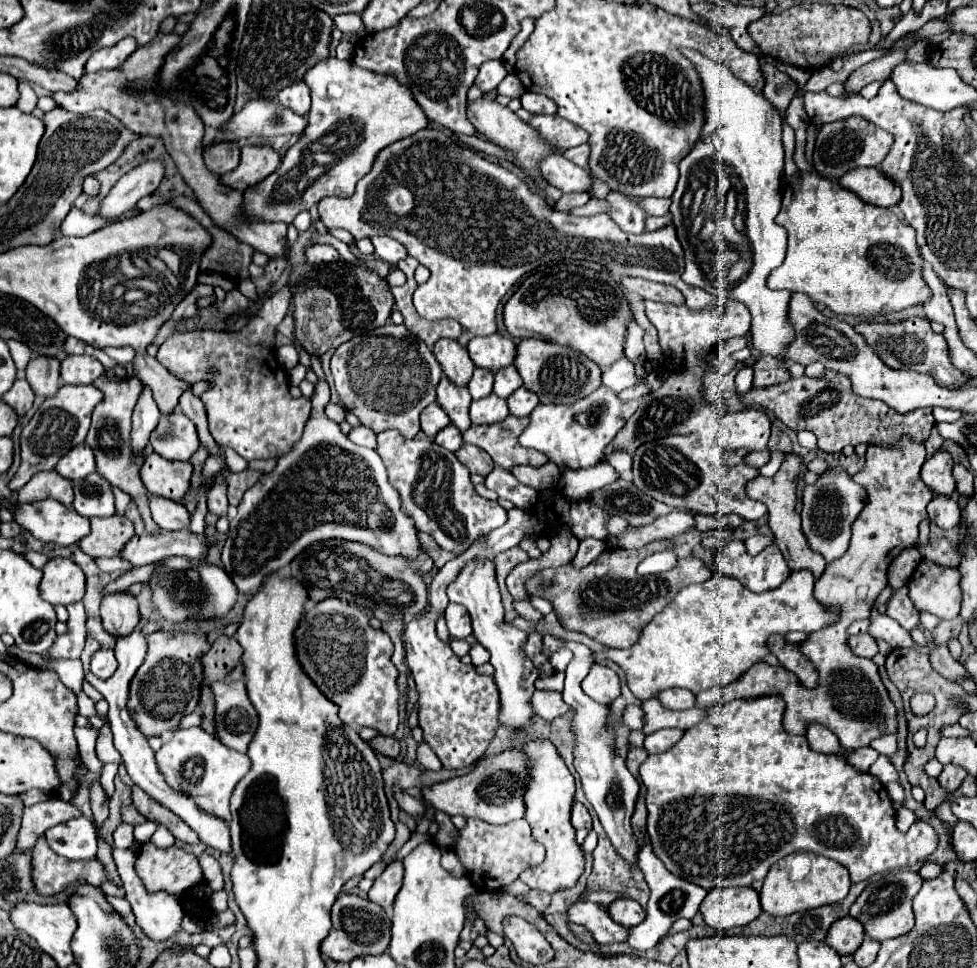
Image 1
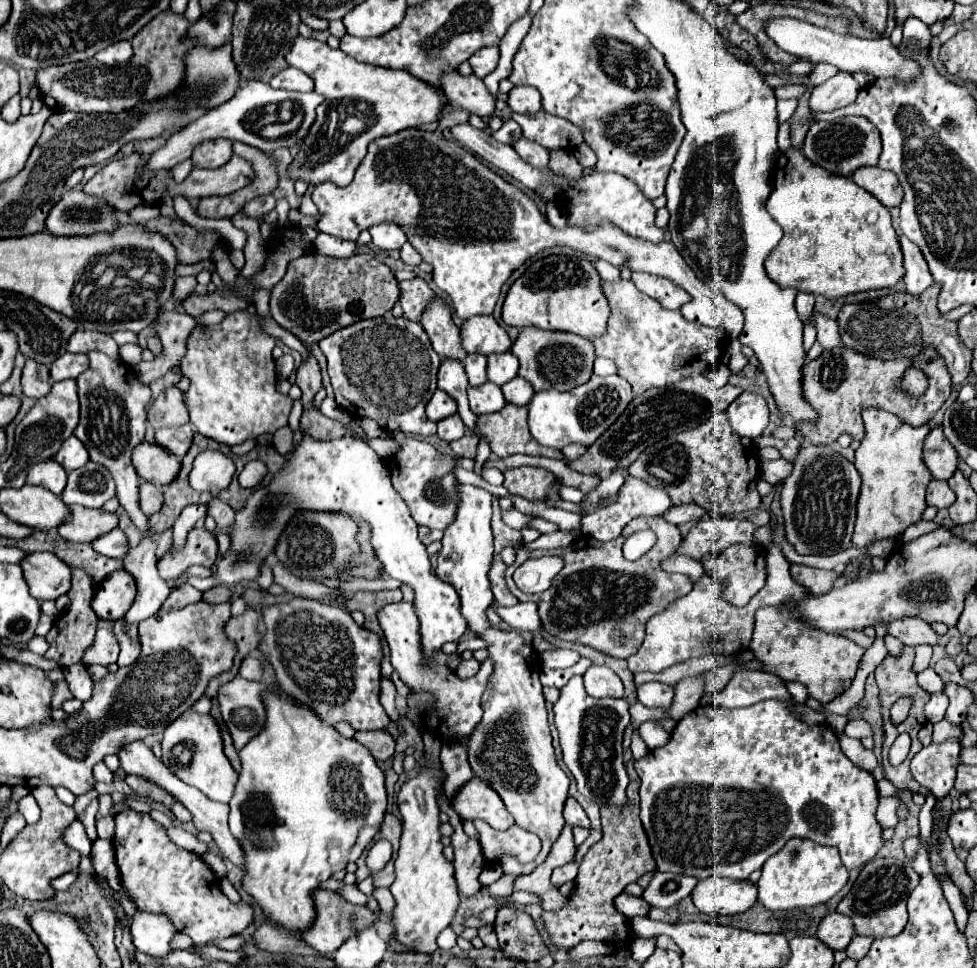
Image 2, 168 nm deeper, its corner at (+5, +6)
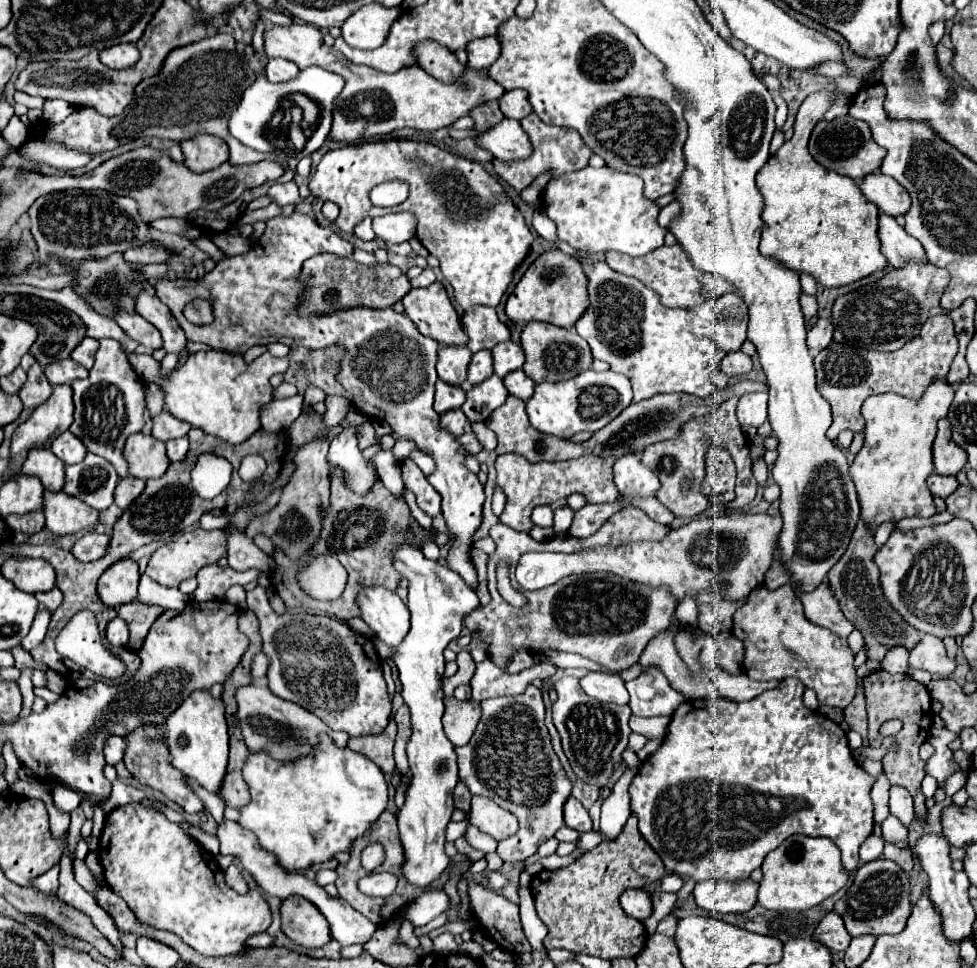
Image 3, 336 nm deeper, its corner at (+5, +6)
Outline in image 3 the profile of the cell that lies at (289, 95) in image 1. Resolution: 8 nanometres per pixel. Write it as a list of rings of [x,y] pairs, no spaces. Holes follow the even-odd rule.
[[[270,58],[266,64],[266,74],[270,82],[286,82],[286,80],[296,78],[298,66],[284,58]]]

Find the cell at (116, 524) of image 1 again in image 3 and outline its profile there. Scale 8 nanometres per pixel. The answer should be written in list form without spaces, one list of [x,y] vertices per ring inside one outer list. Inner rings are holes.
[[[44,490],[42,512],[46,518],[46,528],[56,536],[80,532],[98,520],[98,512],[94,508],[88,508],[88,504],[68,496],[66,492]]]

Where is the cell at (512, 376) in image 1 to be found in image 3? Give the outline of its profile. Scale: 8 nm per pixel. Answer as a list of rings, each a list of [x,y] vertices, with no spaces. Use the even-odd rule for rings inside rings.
[[[512,340],[496,344],[496,348],[492,348],[492,358],[494,358],[494,372],[500,378],[524,366],[524,352],[520,344],[514,344]]]

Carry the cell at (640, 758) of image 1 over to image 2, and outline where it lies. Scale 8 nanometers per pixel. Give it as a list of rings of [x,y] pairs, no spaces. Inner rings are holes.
[[[628,760],[626,762],[626,770],[630,776],[630,784],[628,784],[628,802],[624,806],[624,810],[604,810],[600,812],[602,818],[602,840],[596,842],[588,854],[584,856],[580,868],[578,868],[578,876],[576,876],[576,890],[574,894],[568,898],[568,906],[558,910],[558,912],[544,912],[544,924],[546,930],[552,936],[552,942],[558,948],[574,948],[576,944],[580,944],[582,940],[604,940],[604,942],[612,942],[612,944],[632,944],[634,934],[632,934],[632,926],[630,920],[624,918],[612,904],[612,900],[630,884],[636,882],[642,874],[656,870],[650,846],[648,846],[648,838],[646,832],[642,828],[640,822],[640,796],[638,796],[638,788],[640,788],[640,780],[638,774],[634,770],[634,762]]]

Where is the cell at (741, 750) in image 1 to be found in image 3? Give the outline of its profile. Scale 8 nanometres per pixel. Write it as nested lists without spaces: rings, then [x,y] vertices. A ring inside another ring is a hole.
[[[786,678],[776,688],[762,692],[760,696],[756,696],[750,702],[734,702],[734,700],[726,700],[726,698],[686,700],[684,704],[680,704],[676,708],[676,712],[672,714],[672,722],[668,724],[668,730],[666,730],[666,736],[664,736],[662,744],[658,746],[658,750],[654,754],[650,754],[642,762],[638,774],[634,776],[634,780],[628,788],[628,792],[630,792],[630,810],[638,818],[638,830],[642,834],[642,838],[658,852],[658,856],[662,858],[662,862],[668,870],[672,870],[674,874],[680,874],[680,876],[690,876],[696,882],[750,878],[752,870],[762,866],[762,860],[766,858],[766,854],[770,850],[774,850],[776,846],[780,846],[792,834],[830,838],[842,852],[844,868],[848,872],[854,872],[858,868],[858,864],[860,864],[858,848],[870,836],[872,826],[874,826],[872,810],[870,810],[870,802],[872,802],[870,800],[870,790],[872,790],[874,778],[854,760],[852,750],[848,748],[846,732],[840,728],[840,724],[826,718],[818,710],[810,710],[810,708],[804,706],[804,702],[802,702],[804,690],[806,690],[806,686],[800,680]]]

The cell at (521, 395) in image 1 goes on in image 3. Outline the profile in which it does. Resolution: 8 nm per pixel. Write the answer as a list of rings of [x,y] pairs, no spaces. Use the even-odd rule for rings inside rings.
[[[516,370],[508,376],[504,376],[504,386],[512,396],[516,396],[520,400],[528,400],[534,394],[534,382],[522,370]]]

